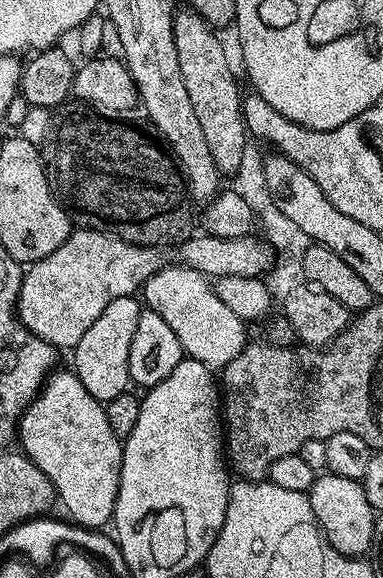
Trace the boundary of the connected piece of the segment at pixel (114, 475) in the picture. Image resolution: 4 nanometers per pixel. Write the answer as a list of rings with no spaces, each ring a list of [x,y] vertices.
[[[56,370],[44,383],[38,397],[23,410],[23,416],[19,418],[17,443],[22,453],[33,460],[41,472],[48,475],[55,487],[58,502],[67,506],[68,513],[72,515],[68,516],[78,526],[103,529],[106,528],[106,523],[108,526],[112,522],[123,468],[123,443],[109,425],[106,406],[98,403],[93,393],[89,393],[89,389],[81,385],[74,370]]]

